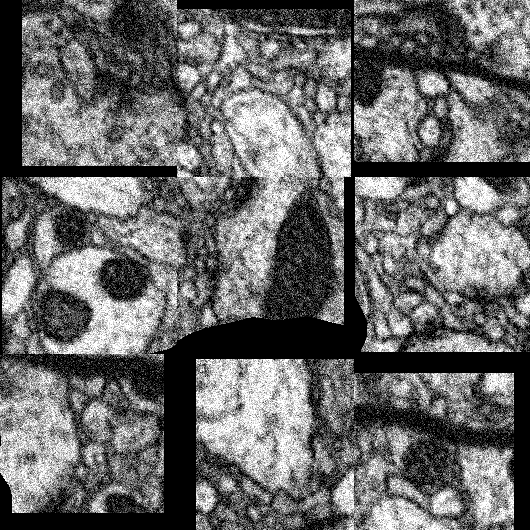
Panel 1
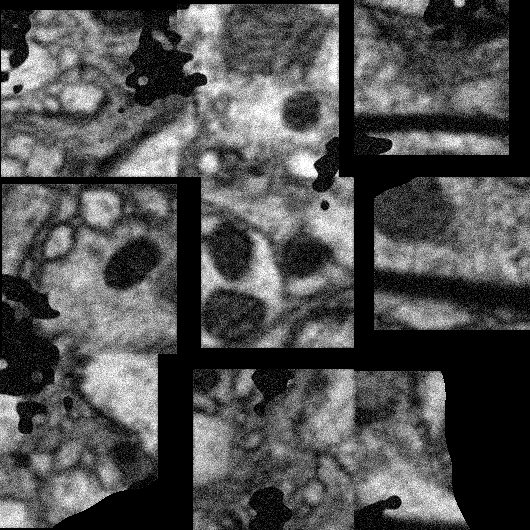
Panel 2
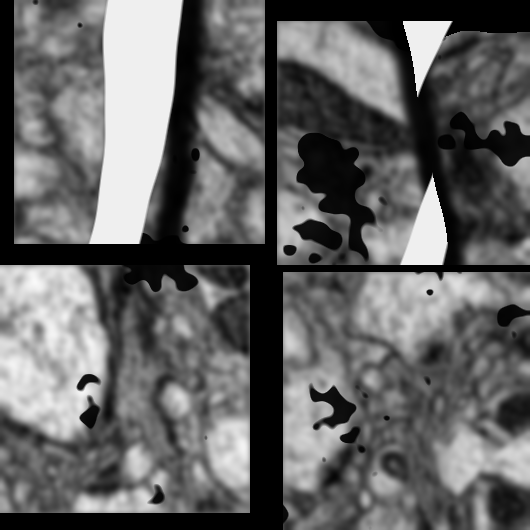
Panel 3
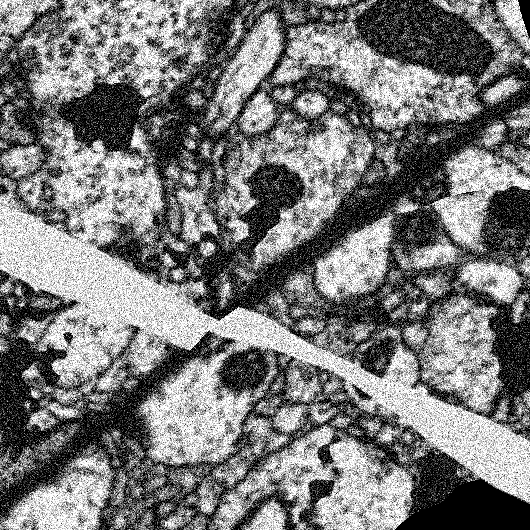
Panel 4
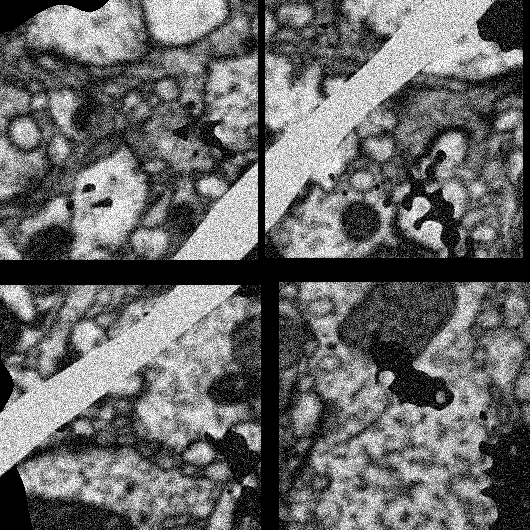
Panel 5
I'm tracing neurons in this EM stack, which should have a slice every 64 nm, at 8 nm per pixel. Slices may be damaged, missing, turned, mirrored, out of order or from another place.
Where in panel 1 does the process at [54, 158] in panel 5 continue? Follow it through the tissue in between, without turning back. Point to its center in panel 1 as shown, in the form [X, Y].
[509, 217]

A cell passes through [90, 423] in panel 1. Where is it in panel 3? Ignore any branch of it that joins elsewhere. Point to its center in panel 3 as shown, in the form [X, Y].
[373, 379]

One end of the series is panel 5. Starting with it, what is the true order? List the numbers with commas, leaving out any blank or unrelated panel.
5, 2, 3, 4, 1

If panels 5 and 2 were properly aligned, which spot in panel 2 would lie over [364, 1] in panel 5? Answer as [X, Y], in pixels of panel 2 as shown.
[132, 404]

